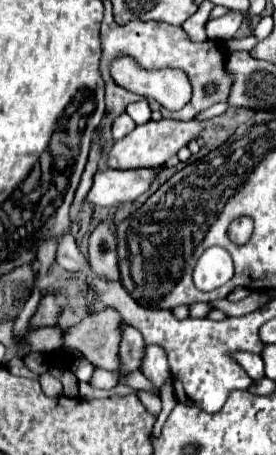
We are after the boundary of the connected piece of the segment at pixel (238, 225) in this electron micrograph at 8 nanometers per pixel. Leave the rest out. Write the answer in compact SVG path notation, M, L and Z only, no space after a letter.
M240 217L236 219L230 229L228 229L228 237L232 243L236 245L244 245L248 243L248 239L252 237L252 231L254 231L254 221L250 217Z

